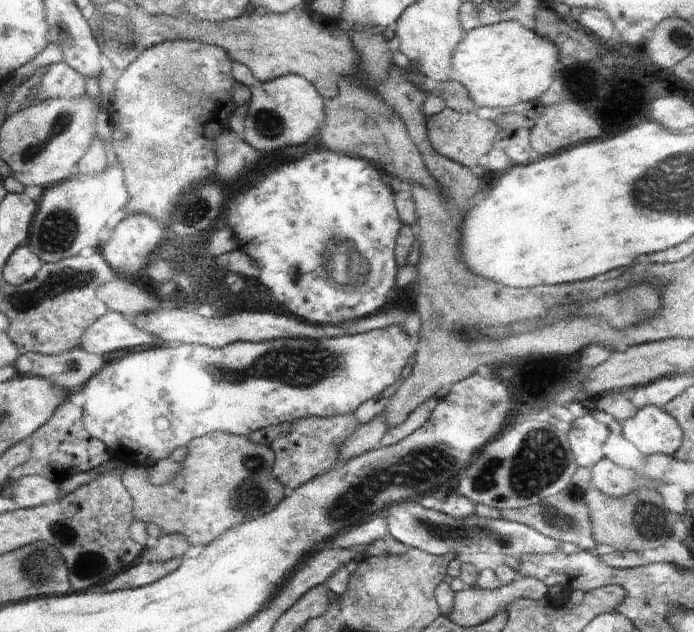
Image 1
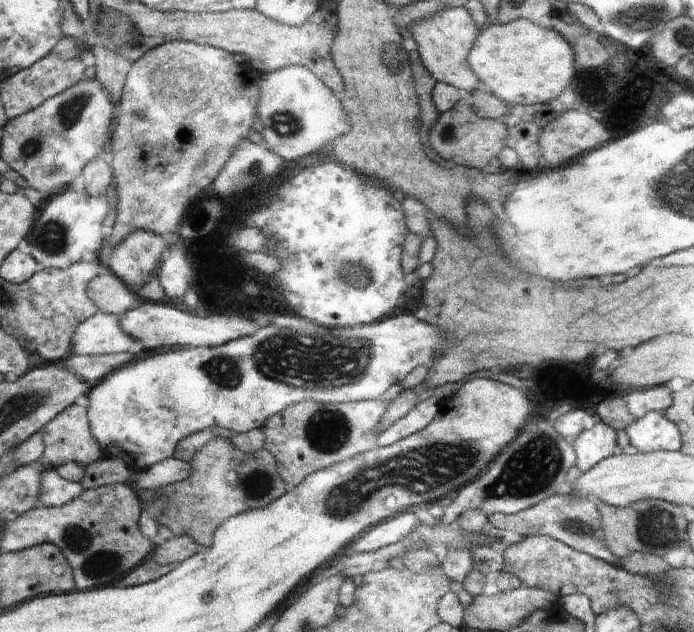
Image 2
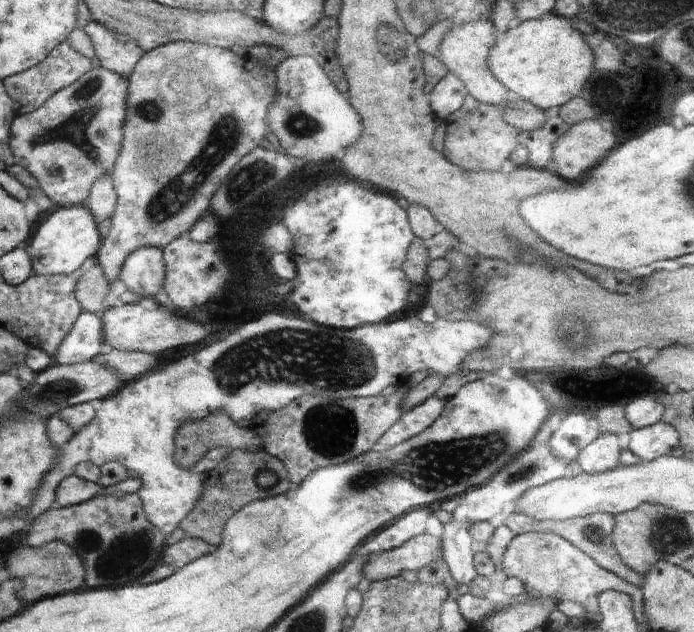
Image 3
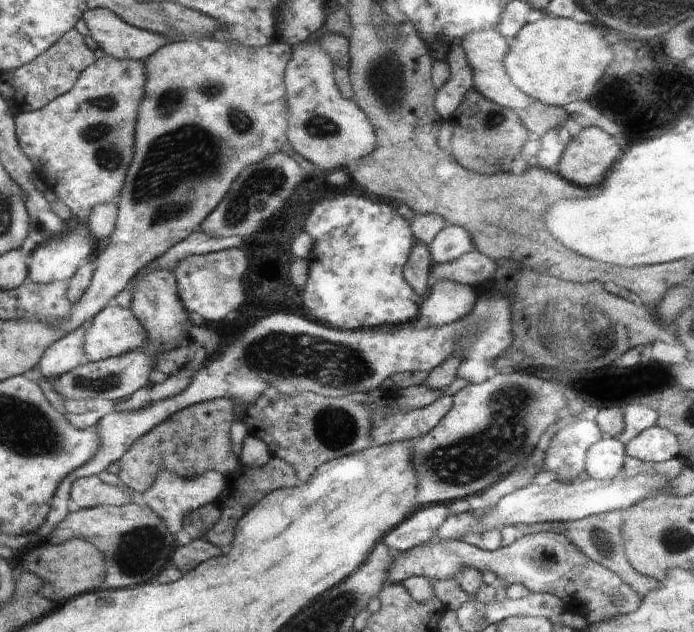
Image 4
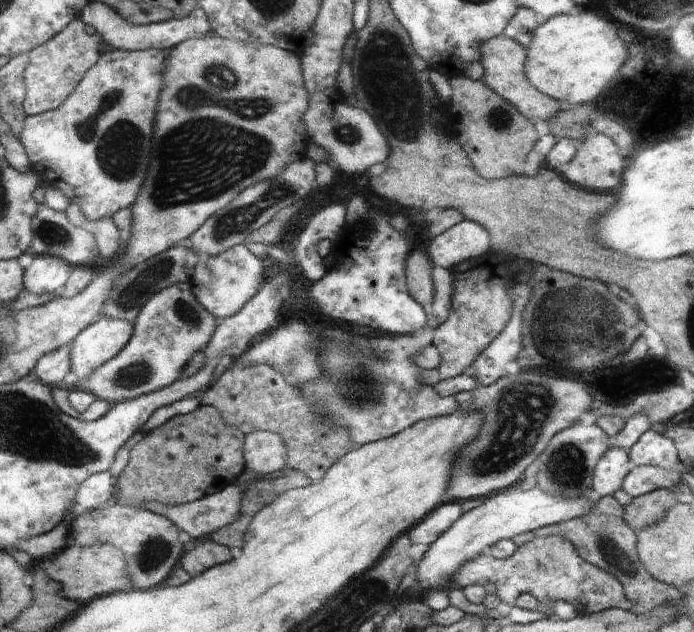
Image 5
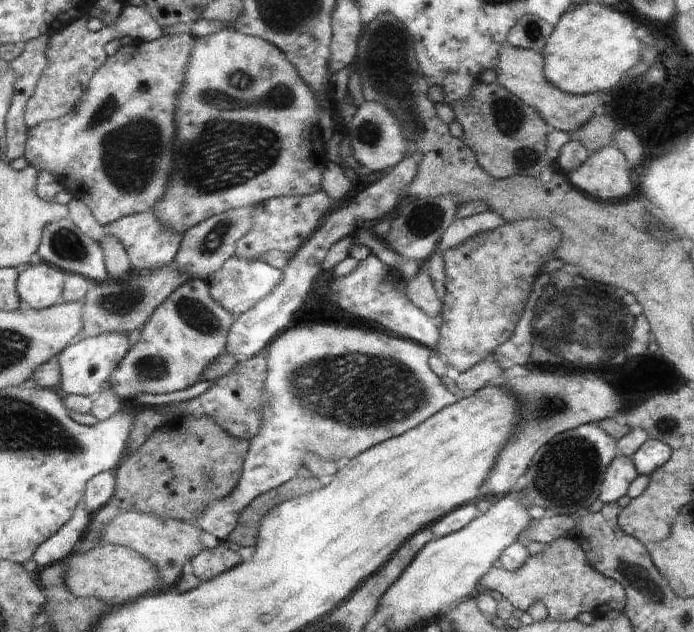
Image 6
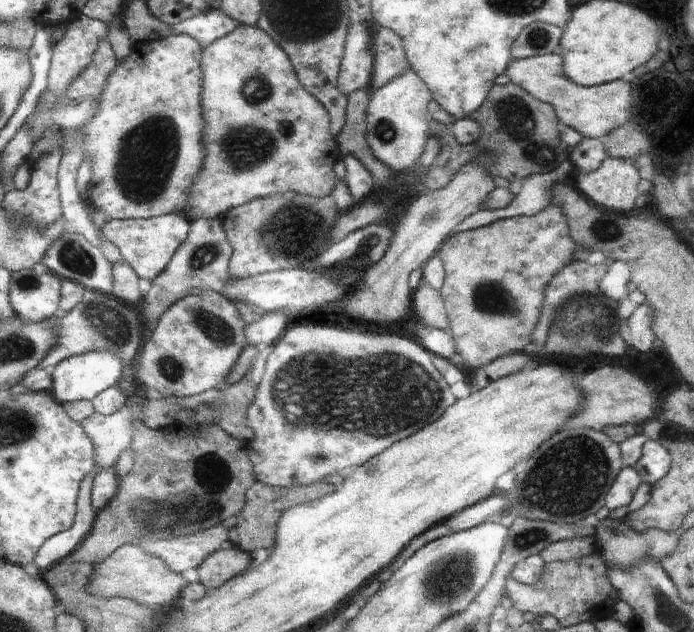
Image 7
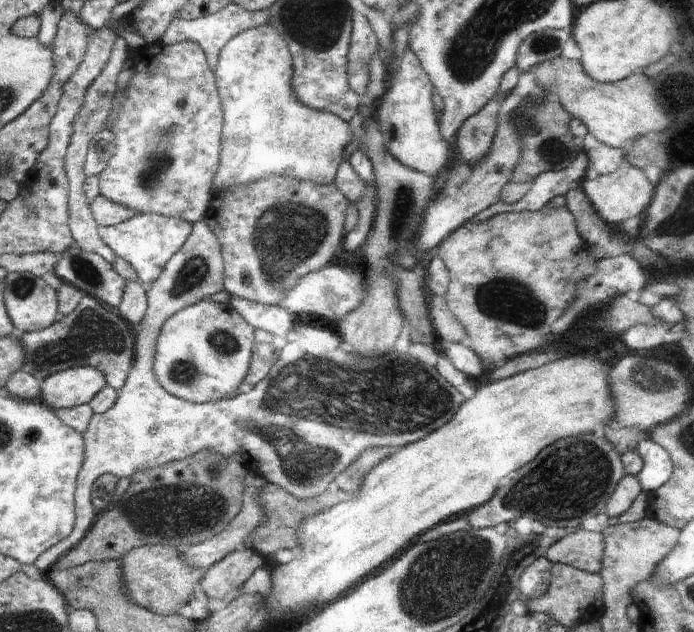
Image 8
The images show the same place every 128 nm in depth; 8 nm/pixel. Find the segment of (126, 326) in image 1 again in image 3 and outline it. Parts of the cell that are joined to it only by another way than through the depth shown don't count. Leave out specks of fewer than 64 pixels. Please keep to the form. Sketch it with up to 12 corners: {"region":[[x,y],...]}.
{"region":[[86,311],[53,362],[91,362],[105,352],[102,316]]}

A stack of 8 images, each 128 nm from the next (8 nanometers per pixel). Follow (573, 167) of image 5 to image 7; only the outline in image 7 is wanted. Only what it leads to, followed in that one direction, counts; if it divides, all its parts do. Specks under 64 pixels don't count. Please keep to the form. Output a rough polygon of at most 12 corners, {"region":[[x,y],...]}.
{"region":[[607,156],[576,184],[595,205],[626,212],[640,176],[630,160]]}

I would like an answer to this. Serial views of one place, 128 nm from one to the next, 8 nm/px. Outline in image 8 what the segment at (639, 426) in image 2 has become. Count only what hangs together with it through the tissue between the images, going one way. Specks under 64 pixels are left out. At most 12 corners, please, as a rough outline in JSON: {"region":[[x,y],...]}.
{"region":[[641,437],[635,477],[651,495],[674,476],[668,451]]}

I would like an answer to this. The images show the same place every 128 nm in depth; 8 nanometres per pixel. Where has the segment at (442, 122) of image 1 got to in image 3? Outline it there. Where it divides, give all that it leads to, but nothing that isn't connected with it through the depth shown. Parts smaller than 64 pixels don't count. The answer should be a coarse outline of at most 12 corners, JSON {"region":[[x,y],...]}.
{"region":[[466,95],[444,121],[442,153],[499,171],[519,147],[502,108]]}

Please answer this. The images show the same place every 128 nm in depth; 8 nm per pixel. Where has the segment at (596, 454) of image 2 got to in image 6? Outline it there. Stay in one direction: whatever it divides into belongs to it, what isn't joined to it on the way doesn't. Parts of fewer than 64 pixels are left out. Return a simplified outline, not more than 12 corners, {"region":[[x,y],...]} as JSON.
{"region":[[617,456],[604,477],[599,499],[616,503],[639,475],[631,458]]}

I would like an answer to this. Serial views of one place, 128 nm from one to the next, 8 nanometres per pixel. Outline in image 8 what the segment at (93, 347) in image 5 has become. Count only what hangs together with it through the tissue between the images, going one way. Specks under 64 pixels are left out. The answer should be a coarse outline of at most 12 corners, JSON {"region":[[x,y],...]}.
{"region":[[76,366],[48,377],[42,399],[55,411],[91,404],[103,371]]}

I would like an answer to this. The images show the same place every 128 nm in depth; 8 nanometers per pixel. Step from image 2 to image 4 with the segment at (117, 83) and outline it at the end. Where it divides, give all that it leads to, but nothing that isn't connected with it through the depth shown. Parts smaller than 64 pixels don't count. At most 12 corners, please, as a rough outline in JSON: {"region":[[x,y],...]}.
{"region":[[106,8],[83,22],[114,59],[145,61],[165,36],[126,24]]}

